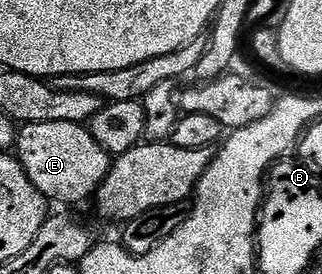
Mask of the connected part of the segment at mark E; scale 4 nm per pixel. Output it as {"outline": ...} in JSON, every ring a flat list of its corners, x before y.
{"outline":[[40,122,24,124,16,132,16,159,28,174,32,186,47,201,78,204,97,193,108,174,112,158,92,138,89,127,72,122]]}

